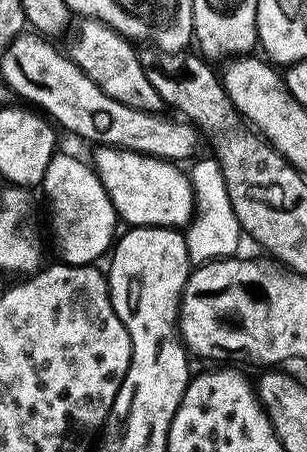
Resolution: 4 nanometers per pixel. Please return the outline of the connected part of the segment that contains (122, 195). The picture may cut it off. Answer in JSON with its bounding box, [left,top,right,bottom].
[94,146,184,227]

